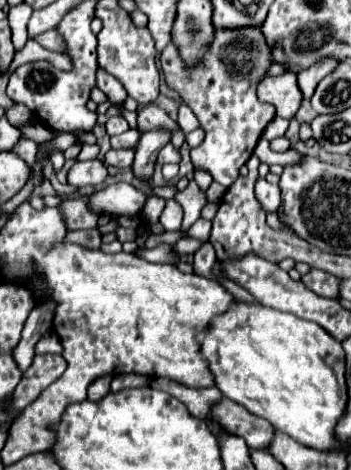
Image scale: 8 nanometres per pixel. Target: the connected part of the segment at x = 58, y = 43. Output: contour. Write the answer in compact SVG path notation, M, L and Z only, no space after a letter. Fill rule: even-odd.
M52 29L52 31L46 31L46 33L38 35L38 37L34 37L34 41L38 41L38 43L40 43L42 47L46 47L48 51L66 53L66 43L64 43L62 35L60 35L56 29Z

